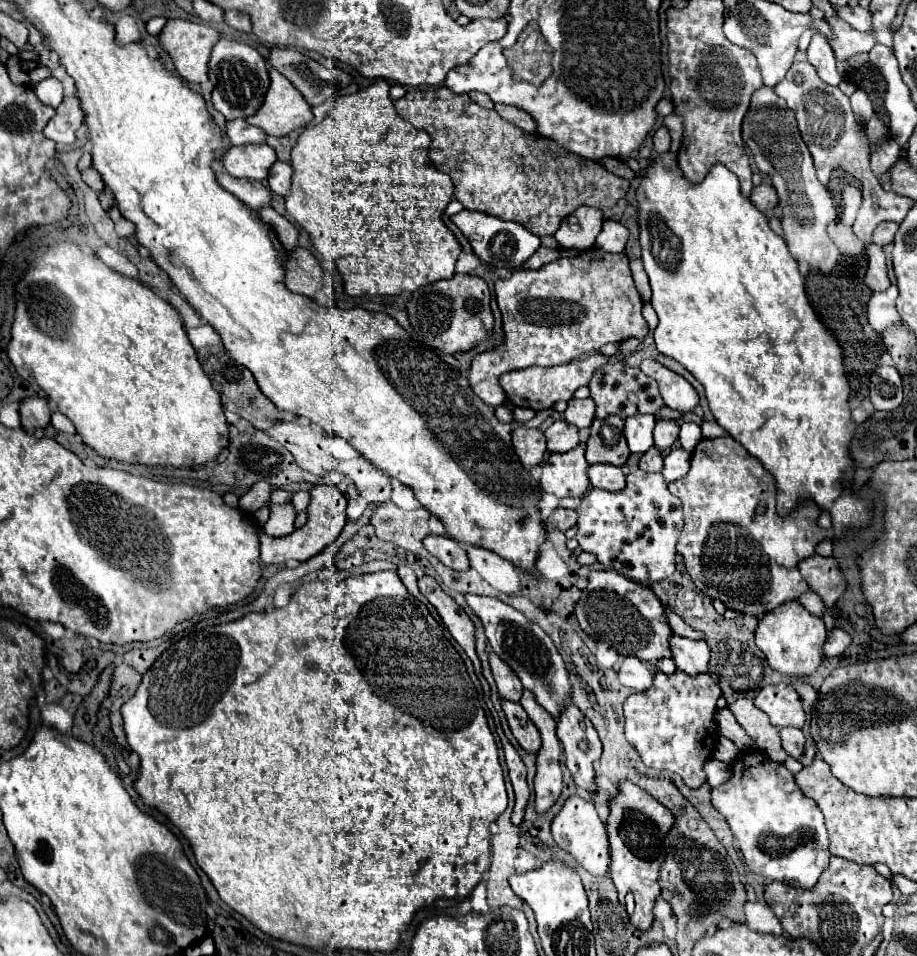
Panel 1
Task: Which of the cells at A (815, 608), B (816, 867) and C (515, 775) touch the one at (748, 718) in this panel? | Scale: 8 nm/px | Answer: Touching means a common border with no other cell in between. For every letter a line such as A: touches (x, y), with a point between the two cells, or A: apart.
A: apart
B: touches (769, 757)
C: apart

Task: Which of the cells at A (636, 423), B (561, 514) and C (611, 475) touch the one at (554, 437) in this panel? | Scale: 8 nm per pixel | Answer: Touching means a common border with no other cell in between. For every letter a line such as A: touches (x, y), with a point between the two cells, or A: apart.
A: apart
B: apart
C: apart

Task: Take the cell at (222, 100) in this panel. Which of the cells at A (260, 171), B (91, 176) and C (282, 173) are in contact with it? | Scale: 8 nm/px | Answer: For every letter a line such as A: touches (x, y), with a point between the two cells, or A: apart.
A: apart
B: apart
C: apart

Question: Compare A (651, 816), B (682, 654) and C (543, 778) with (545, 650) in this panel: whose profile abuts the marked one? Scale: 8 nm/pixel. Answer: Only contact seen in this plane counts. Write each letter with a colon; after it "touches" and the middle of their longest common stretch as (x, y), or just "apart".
A: apart
B: apart
C: touches (539, 704)

